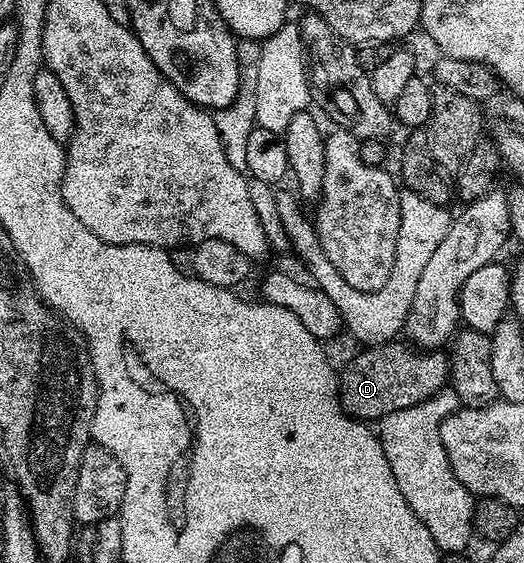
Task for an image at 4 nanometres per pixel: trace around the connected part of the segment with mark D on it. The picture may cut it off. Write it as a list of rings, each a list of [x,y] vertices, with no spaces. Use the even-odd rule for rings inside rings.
[[[379,341],[362,349],[343,371],[341,368],[338,398],[348,415],[363,421],[381,421],[388,413],[428,401],[447,386],[449,358],[438,349],[429,351],[409,346]]]

